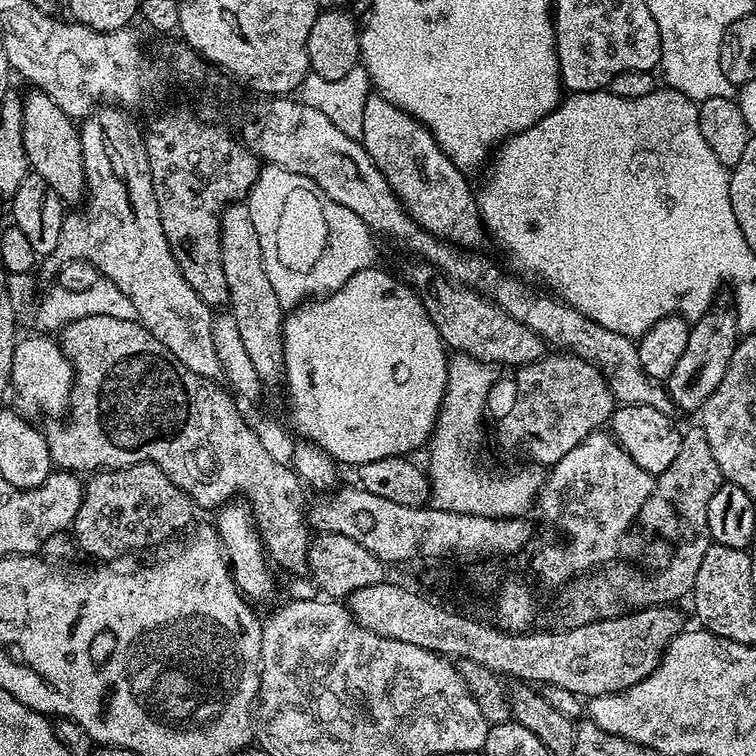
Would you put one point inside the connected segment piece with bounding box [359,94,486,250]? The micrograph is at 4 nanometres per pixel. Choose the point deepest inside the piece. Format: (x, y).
(432, 189)

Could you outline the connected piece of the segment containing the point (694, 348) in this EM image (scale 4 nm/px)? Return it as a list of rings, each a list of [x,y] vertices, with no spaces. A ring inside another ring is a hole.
[[[713,307],[701,320],[695,321],[689,327],[686,350],[682,358],[678,358],[674,370],[668,375],[666,381],[670,398],[681,413],[683,411],[699,413],[706,398],[710,398],[710,394],[714,394],[714,390],[722,382],[737,343],[736,313],[731,307]]]

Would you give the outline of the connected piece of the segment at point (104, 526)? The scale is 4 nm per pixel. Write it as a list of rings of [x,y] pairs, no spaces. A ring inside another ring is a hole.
[[[135,464],[129,468],[109,468],[93,472],[84,484],[82,506],[78,510],[76,520],[72,523],[71,533],[81,553],[97,556],[97,561],[112,562],[115,556],[124,556],[135,548],[148,548],[151,544],[160,544],[180,532],[192,520],[194,505],[192,499],[182,491],[157,464]]]

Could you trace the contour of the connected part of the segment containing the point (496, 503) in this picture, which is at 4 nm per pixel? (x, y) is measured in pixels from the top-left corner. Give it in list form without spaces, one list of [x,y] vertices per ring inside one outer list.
[[[456,354],[448,362],[448,381],[444,401],[436,427],[426,444],[428,464],[426,473],[430,500],[437,508],[448,512],[470,512],[490,517],[523,517],[527,508],[536,502],[536,495],[544,482],[545,473],[539,467],[527,466],[505,476],[491,476],[476,465],[472,448],[480,444],[484,436],[484,403],[492,392],[496,376],[493,365],[483,364],[472,356]]]

